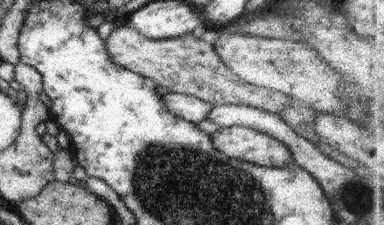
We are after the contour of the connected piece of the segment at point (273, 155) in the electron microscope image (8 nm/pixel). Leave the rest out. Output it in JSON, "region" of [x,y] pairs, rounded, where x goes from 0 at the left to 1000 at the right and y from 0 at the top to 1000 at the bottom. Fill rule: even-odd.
{"region":[[[633,560],[573,569],[547,600],[552,649],[581,693],[682,738],[766,720],[753,662],[690,591]]]}

